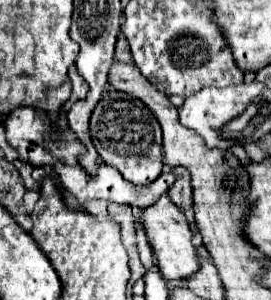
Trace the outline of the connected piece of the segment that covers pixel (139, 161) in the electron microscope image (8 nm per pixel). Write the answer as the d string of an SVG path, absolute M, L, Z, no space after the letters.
M120 91L106 93L92 113L90 135L102 161L116 167L126 181L148 185L162 173L162 131L152 111L140 99Z

